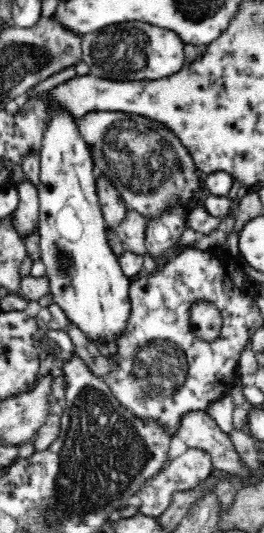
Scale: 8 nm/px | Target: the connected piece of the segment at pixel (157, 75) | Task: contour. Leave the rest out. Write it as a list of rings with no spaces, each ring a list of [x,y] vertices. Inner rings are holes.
[[[141,21],[120,22],[105,27],[102,30],[96,30],[92,33],[81,36],[81,61],[84,61],[89,67],[89,74],[100,78],[119,79],[123,77],[126,80],[160,79],[167,75],[176,73],[187,62],[184,60],[182,48],[184,43],[176,33],[168,29],[162,29],[154,25],[148,25]],[[126,65],[126,71],[120,67]]]

